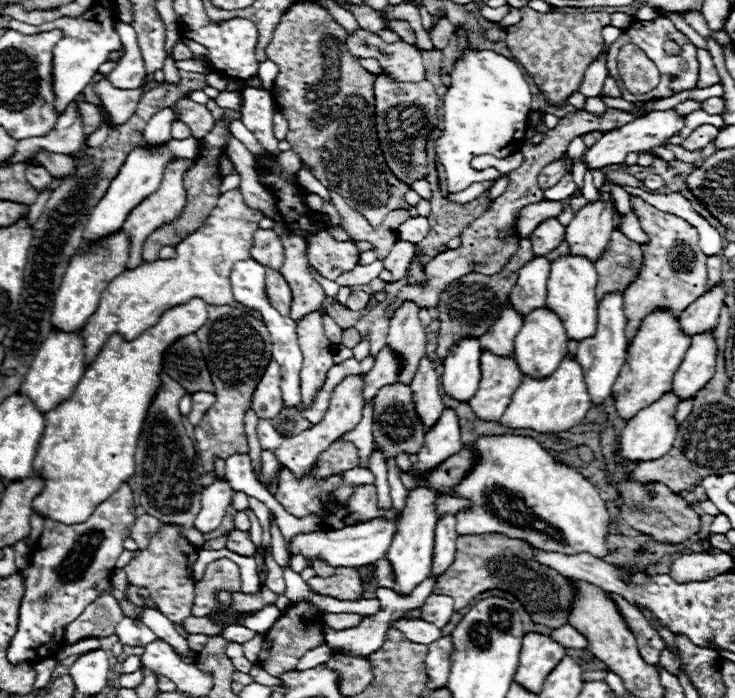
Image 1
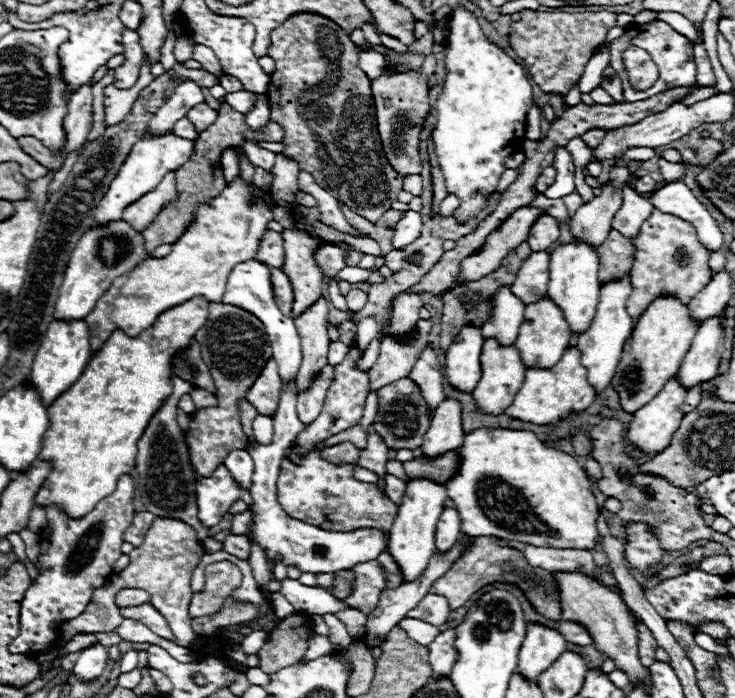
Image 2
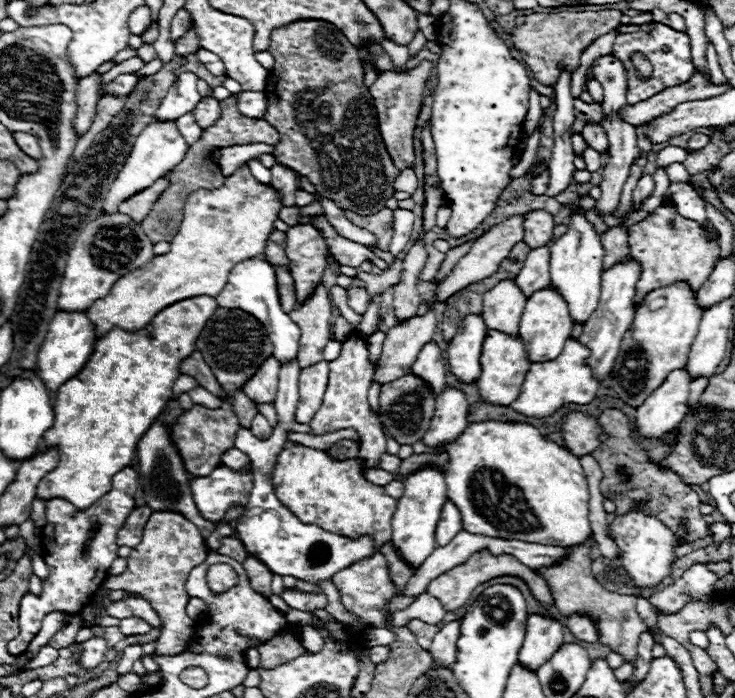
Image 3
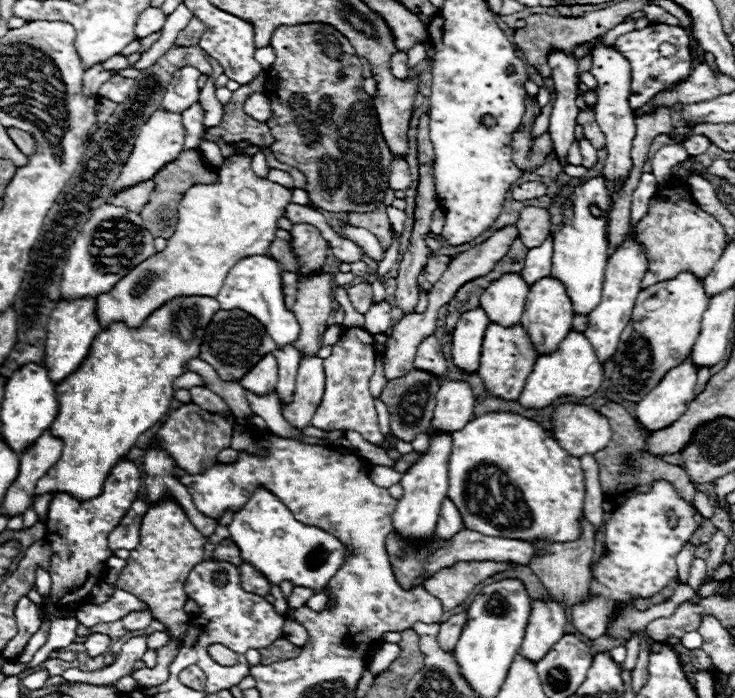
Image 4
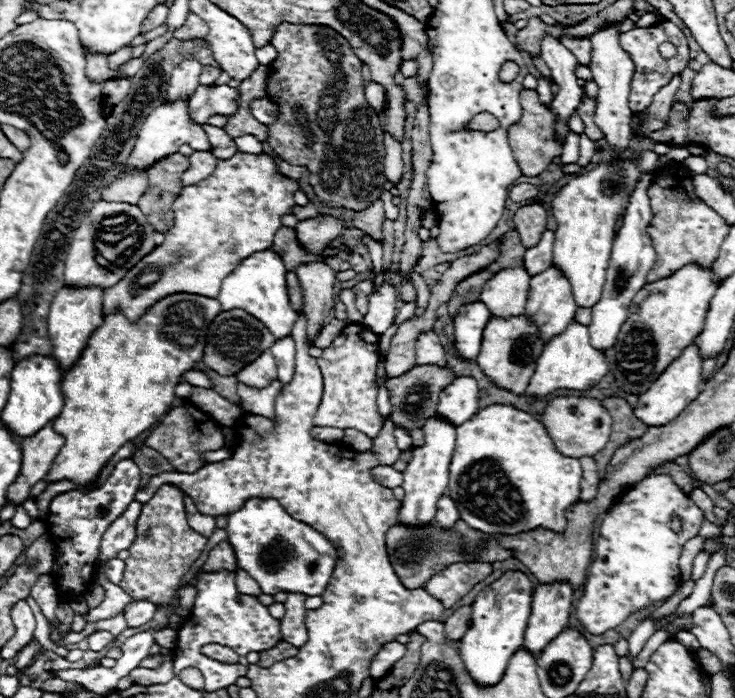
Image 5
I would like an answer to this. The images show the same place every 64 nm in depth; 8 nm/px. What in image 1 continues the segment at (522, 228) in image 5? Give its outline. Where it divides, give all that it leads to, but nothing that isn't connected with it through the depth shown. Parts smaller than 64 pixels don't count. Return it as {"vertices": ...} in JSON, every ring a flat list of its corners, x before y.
{"vertices":[[548,218,546,222,542,222,530,234,530,242,532,242,534,254,536,256,544,256,550,250,554,250,564,240,564,232,566,232,566,228,556,218]]}

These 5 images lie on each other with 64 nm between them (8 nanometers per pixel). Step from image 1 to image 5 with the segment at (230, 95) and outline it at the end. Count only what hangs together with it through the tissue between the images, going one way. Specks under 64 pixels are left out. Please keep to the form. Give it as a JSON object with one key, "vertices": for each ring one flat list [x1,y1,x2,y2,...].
{"vertices":[[260,98,252,102,252,114,258,118,258,122,264,122,268,126,278,120,280,110,278,110,278,104,272,102,270,98]]}

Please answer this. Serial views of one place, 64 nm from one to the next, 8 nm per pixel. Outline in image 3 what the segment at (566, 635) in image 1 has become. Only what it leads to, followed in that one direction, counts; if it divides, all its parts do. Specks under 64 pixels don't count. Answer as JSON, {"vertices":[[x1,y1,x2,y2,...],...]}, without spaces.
{"vertices":[[572,614,566,618,566,624,570,628,570,632,584,640,584,642,596,642,598,640,598,626,590,616,582,616,582,614]]}

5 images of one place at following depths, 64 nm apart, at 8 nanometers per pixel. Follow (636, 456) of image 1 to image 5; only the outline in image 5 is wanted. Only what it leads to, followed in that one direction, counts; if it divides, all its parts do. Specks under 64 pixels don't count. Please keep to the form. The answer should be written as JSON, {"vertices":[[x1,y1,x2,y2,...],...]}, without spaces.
{"vertices":[[694,338,694,342,684,348,680,358,676,358,664,370,664,374,660,374,660,378,640,396,638,406,636,406,634,412,648,426,662,426,662,424,674,420,688,406,688,402,692,402,700,394,702,386,704,386,704,380,702,380,702,356,700,356,700,346,698,346,698,342]]}

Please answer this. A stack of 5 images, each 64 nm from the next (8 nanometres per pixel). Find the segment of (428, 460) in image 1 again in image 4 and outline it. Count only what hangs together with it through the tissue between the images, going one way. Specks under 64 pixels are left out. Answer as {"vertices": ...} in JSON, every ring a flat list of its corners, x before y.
{"vertices":[[444,382,444,386,440,386,440,394,436,396,436,414,430,430,456,432,464,428,474,416,474,406,476,398,468,382]]}

